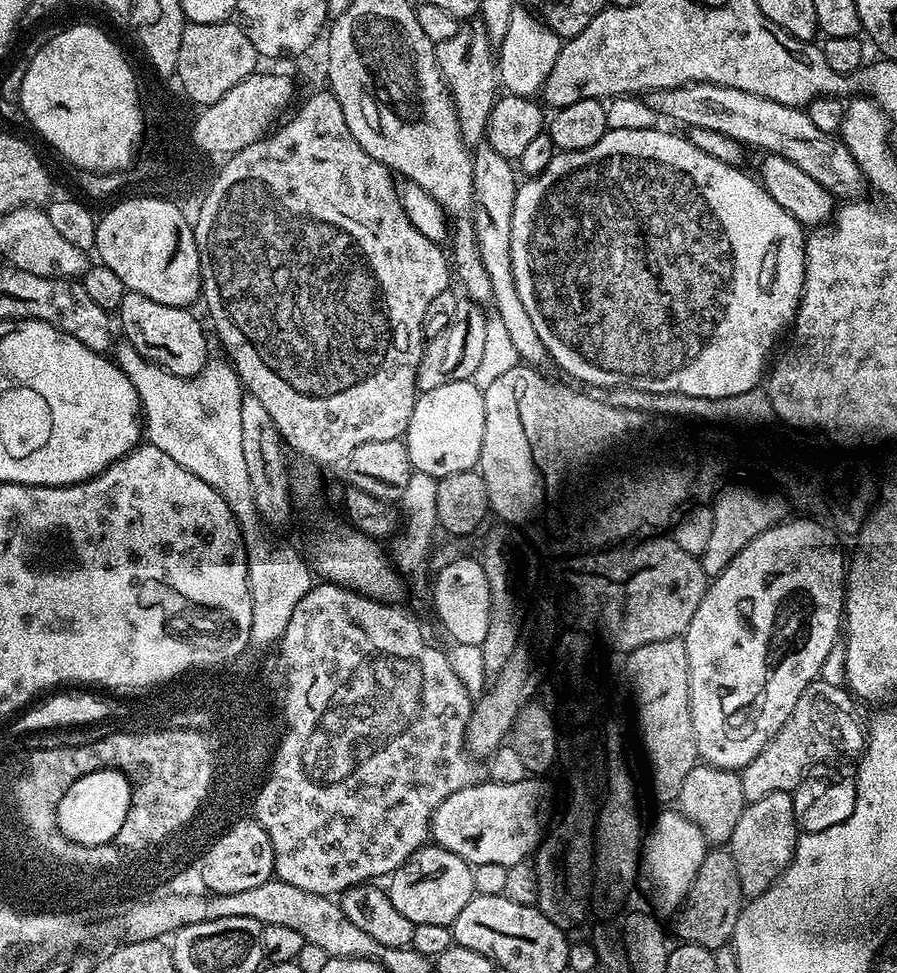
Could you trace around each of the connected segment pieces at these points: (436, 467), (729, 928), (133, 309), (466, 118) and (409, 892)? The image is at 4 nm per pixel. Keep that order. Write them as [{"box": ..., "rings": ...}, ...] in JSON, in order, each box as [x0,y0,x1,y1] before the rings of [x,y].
[{"box":[402,380,484,478],"rings":[[[472,380],[446,382],[446,386],[434,386],[434,390],[420,392],[408,419],[408,428],[402,439],[408,447],[408,457],[415,471],[435,478],[446,474],[471,472],[479,465],[484,429],[484,393]]]},{"box":[675,846,745,950],"rings":[[[724,846],[713,847],[694,878],[694,886],[690,886],[683,904],[675,913],[676,940],[711,950],[727,945],[738,926],[745,903],[742,881],[738,879],[738,865],[734,863],[731,851]]]},{"box":[118,291,210,377],"rings":[[[125,291],[118,309],[118,328],[119,331],[120,328],[124,331],[123,339],[150,362],[156,363],[170,374],[193,377],[200,375],[210,359],[210,353],[204,328],[192,314],[187,308],[162,306],[162,302],[150,302],[150,298],[142,294]]]},{"box":[436,18,498,138],"rings":[[[468,18],[457,23],[454,38],[436,45],[436,65],[452,94],[460,131],[468,138],[483,137],[490,110],[498,99],[498,56],[482,21]]]},{"box":[387,846,473,925],"rings":[[[421,846],[402,866],[387,877],[388,901],[402,914],[410,918],[412,925],[436,923],[451,925],[462,914],[462,906],[473,898],[472,870],[465,860],[435,846]]]}]

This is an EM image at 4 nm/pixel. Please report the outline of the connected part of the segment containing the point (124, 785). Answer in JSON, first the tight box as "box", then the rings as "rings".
{"box":[56,766,132,847],"rings":[[[112,766],[99,767],[95,772],[86,773],[70,786],[66,794],[62,795],[62,800],[56,804],[56,824],[70,842],[80,843],[84,847],[107,846],[112,839],[121,835],[120,827],[126,818],[132,788],[131,779]]]}

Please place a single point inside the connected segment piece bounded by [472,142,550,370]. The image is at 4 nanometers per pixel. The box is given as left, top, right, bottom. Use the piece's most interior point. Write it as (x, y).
(494, 186)

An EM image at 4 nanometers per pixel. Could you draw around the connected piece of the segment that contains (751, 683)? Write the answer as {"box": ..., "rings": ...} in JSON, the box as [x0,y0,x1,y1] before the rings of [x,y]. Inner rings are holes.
{"box":[683,519,846,770],"rings":[[[785,519],[783,522],[775,524],[774,527],[766,529],[762,534],[758,534],[754,539],[747,541],[740,553],[734,557],[729,564],[725,564],[724,569],[715,573],[714,579],[708,585],[708,592],[702,598],[694,618],[690,622],[688,631],[684,633],[683,640],[689,651],[689,686],[692,691],[692,717],[694,718],[694,734],[696,735],[696,745],[700,751],[699,759],[706,764],[713,764],[719,768],[730,768],[739,770],[745,768],[786,726],[786,718],[794,714],[794,706],[798,706],[798,698],[802,698],[802,690],[810,686],[815,680],[820,679],[822,662],[838,646],[838,641],[842,636],[842,621],[844,619],[844,590],[846,587],[846,552],[840,549],[837,533],[827,524],[819,524],[816,520],[792,520]],[[763,666],[772,668],[772,673],[766,677]]]}

